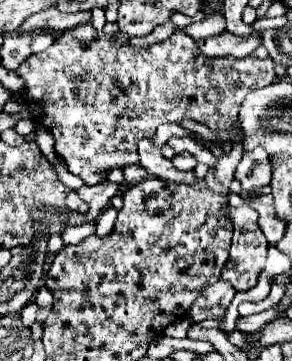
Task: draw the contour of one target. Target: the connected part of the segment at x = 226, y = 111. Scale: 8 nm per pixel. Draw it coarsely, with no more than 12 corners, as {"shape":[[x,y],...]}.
{"shape":[[92,23],[16,69],[86,185],[164,121],[234,133],[274,63]]}

